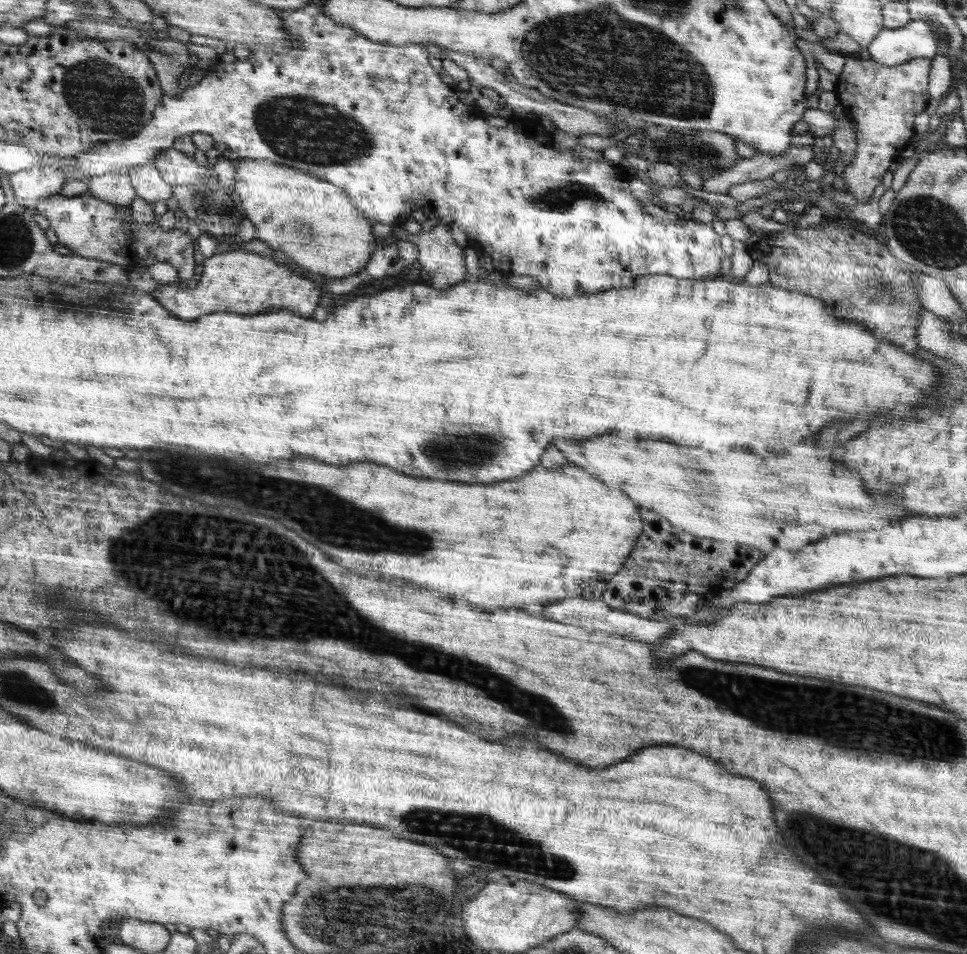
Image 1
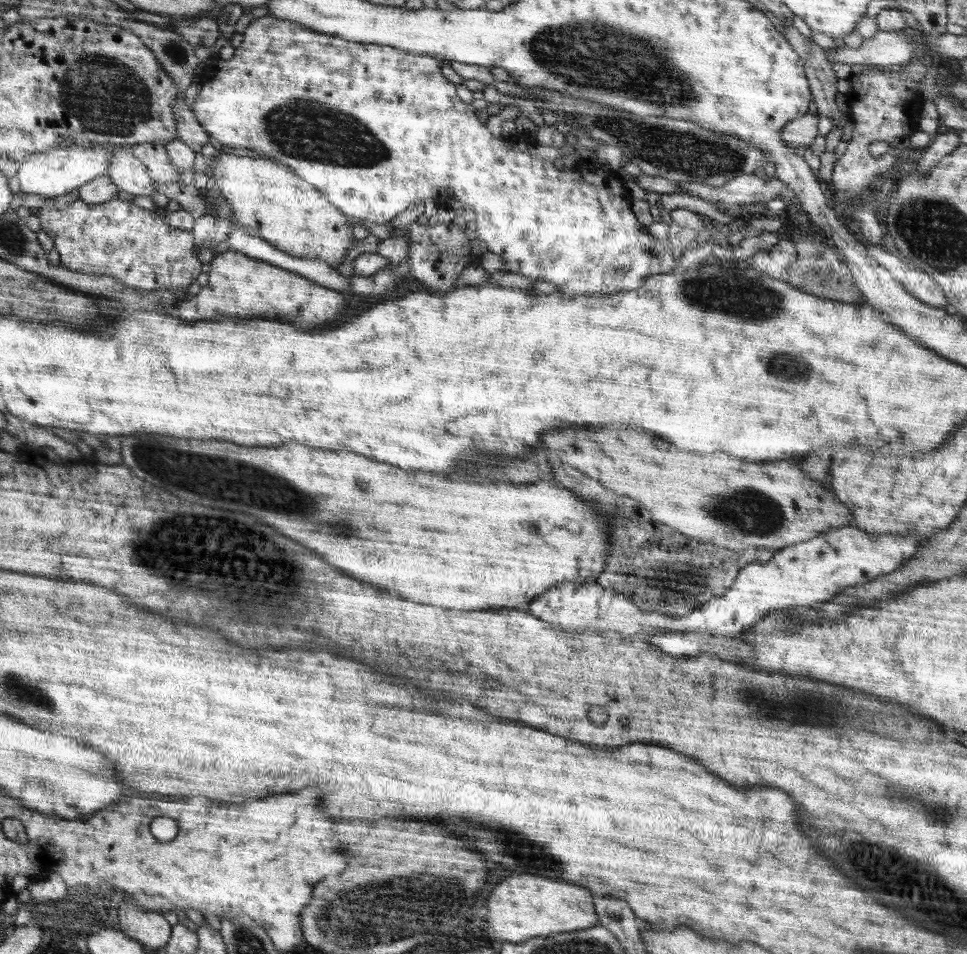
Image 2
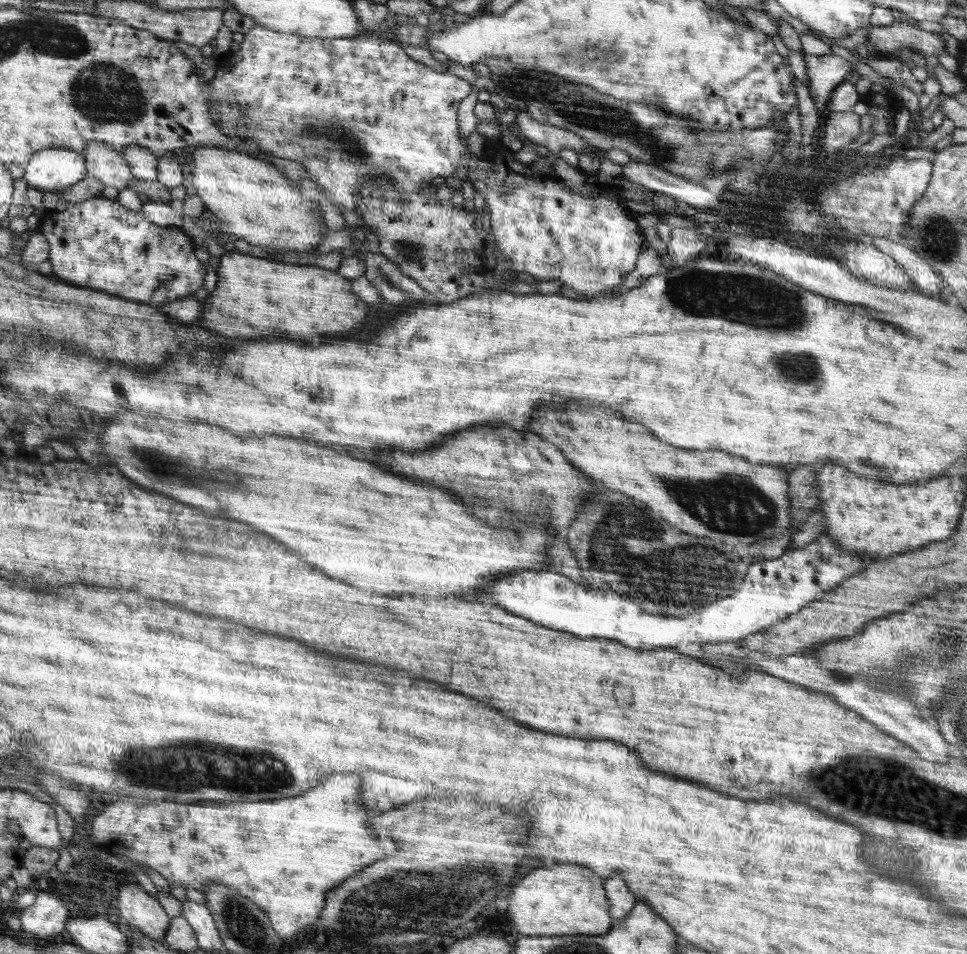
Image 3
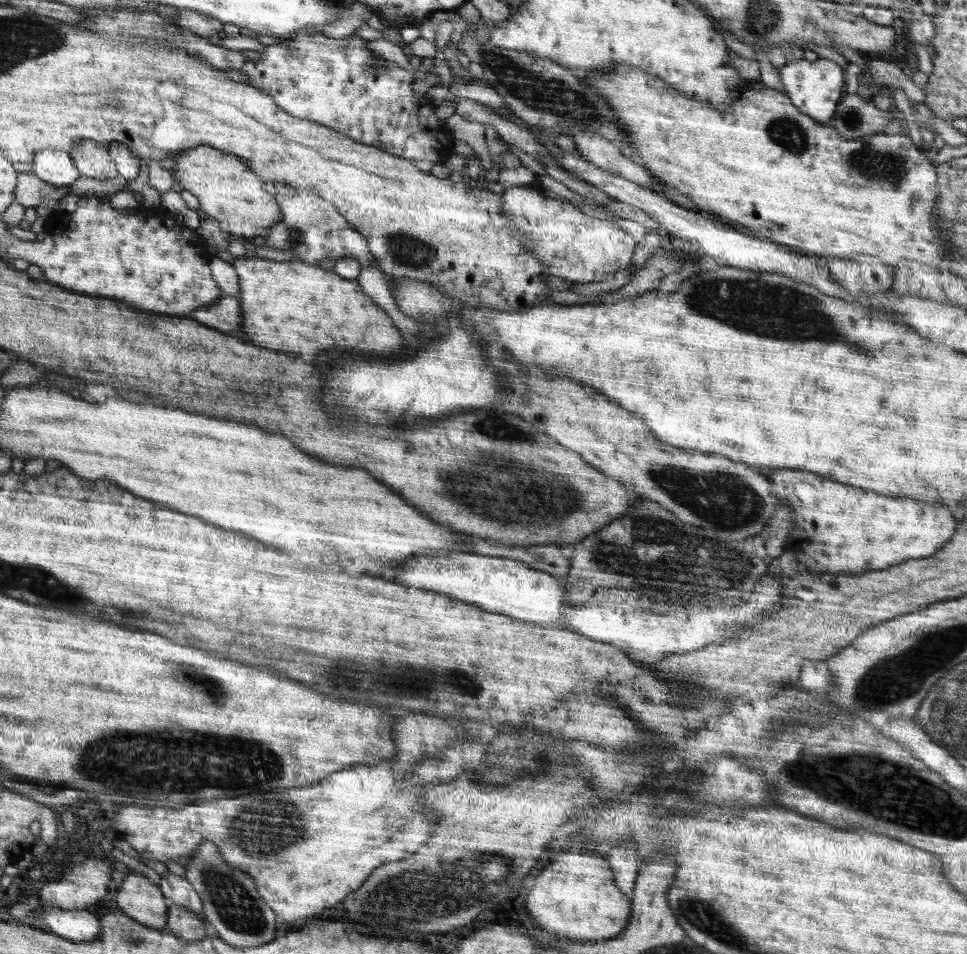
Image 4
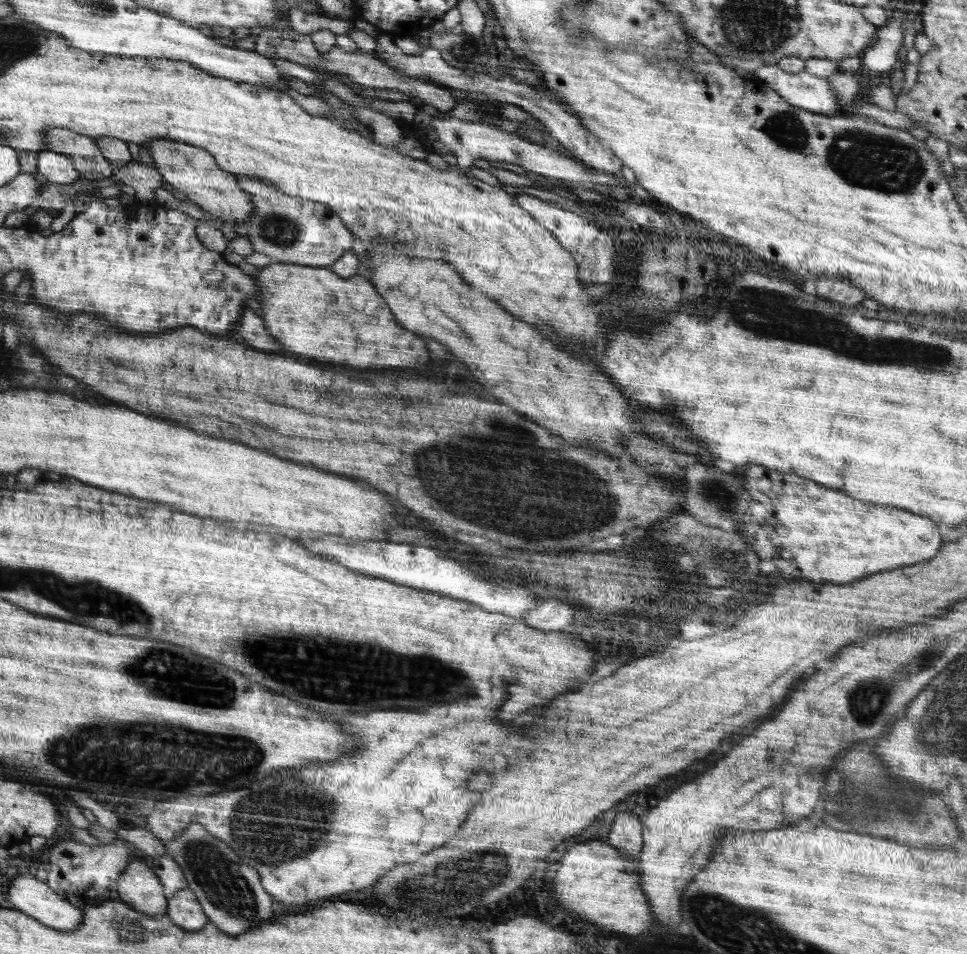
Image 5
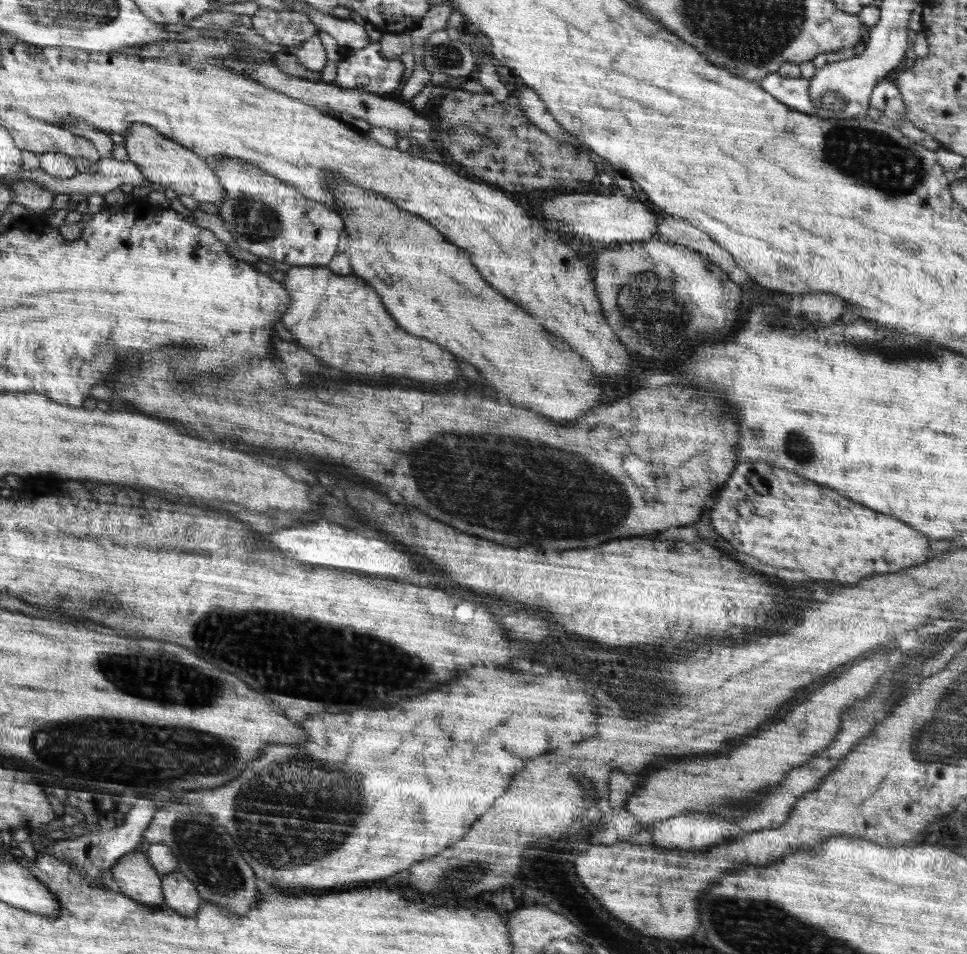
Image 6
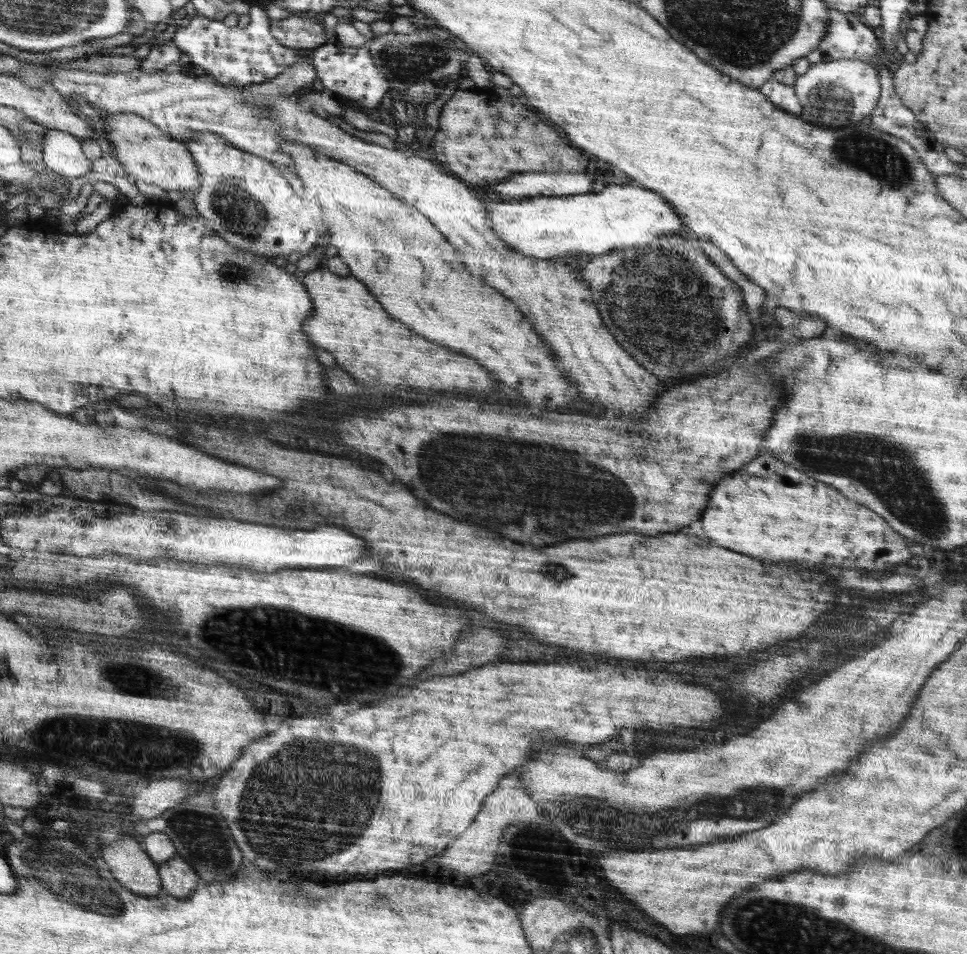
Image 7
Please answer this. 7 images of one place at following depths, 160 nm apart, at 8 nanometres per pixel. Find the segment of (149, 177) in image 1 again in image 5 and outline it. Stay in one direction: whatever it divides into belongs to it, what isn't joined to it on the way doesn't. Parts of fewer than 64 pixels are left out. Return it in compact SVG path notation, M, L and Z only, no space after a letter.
M50 129L48 136L45 138L44 150L56 150L60 154L69 155L70 158L74 158L74 162L78 162L80 170L102 170L102 174L96 174L96 178L92 180L98 180L98 178L110 179L110 175L114 172L118 172L118 167L114 166L113 162L107 158L107 154L103 153L102 147L98 145L96 137L89 137L83 134L78 134L77 131L68 129Z

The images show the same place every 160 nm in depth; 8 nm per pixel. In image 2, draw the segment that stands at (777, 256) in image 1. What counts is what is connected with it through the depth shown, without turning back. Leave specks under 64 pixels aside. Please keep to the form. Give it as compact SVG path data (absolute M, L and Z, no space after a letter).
M812 236L794 242L796 244L797 258L788 267L789 282L792 286L798 287L811 295L818 295L820 298L827 298L835 301L849 303L864 303L865 296L857 287L857 281L853 277L848 261L844 260L838 250L822 248L820 241L814 240Z

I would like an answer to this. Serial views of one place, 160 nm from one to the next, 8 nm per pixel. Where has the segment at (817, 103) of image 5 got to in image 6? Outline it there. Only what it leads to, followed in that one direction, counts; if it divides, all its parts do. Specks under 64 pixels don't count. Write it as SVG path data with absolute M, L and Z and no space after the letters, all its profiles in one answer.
M773 73L760 80L760 84L764 90L786 103L786 106L794 110L804 111L806 114L815 114L814 105L808 96L810 80L803 77L784 78Z

